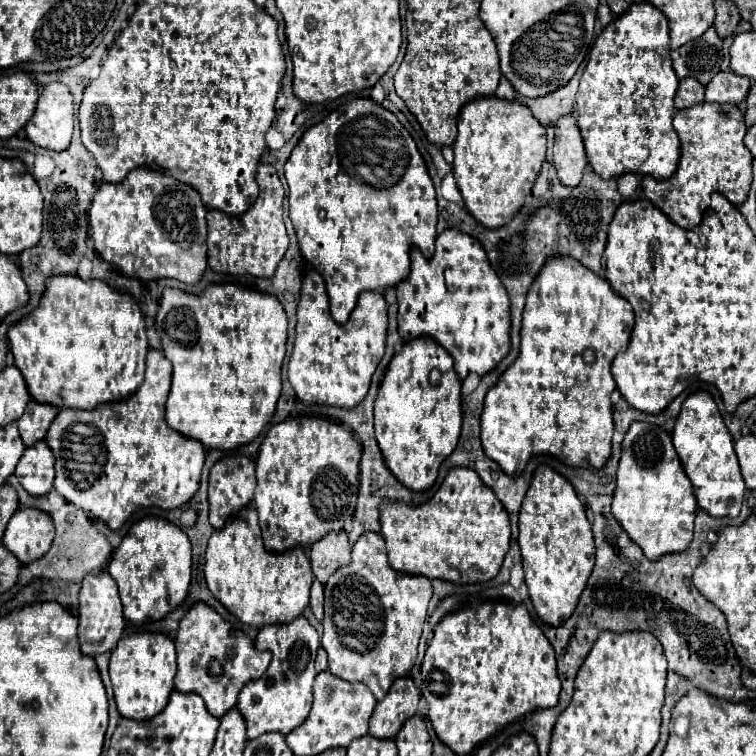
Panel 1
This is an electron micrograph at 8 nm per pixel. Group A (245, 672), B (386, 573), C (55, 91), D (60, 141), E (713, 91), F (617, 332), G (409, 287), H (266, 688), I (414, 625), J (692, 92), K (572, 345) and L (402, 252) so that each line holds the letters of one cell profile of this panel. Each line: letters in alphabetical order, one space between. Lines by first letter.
A
B I
C D
E
F K
G
H
J
L

